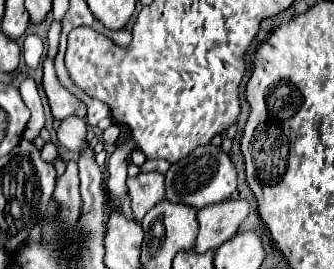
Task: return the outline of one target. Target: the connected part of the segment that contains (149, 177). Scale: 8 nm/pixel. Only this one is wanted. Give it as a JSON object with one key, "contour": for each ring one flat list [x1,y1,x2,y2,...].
{"contour":[[141,171,137,177,127,179,127,189,135,219,143,219,153,205,165,199,165,177,159,171]]}

